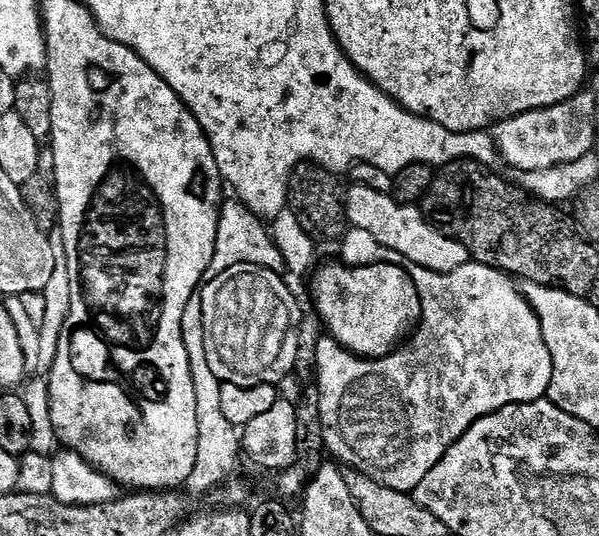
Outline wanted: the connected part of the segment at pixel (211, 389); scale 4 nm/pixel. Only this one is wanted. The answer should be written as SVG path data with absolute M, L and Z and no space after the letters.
M198 292L192 294L182 314L182 336L190 360L191 379L194 380L194 400L198 400L198 460L194 460L194 472L186 486L192 490L211 491L235 471L232 469L236 466L236 457L242 454L242 434L222 413L221 382L218 376L214 376L214 372L210 372L210 364L206 360L205 318L202 316L202 302Z

